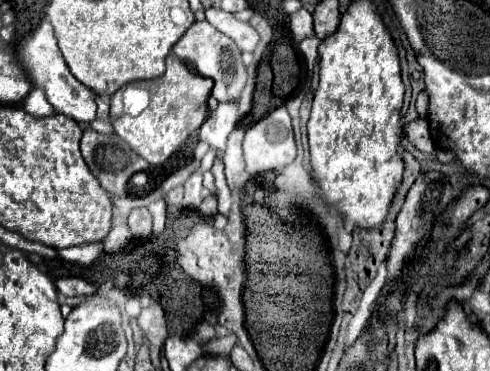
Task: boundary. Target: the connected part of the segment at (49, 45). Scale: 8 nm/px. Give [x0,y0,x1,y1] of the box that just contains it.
[18,21,96,121]

